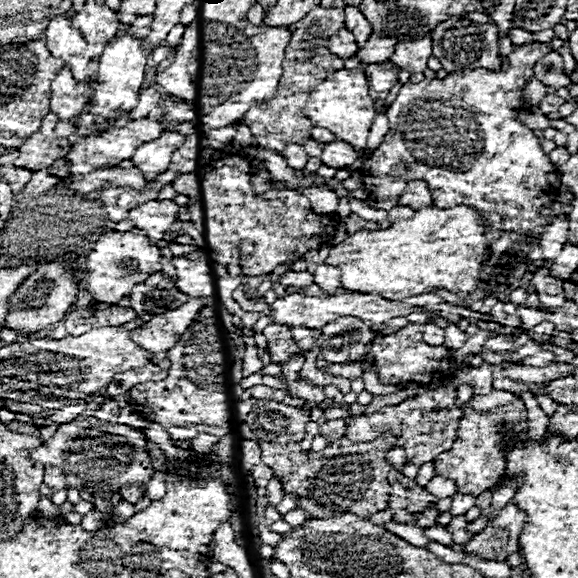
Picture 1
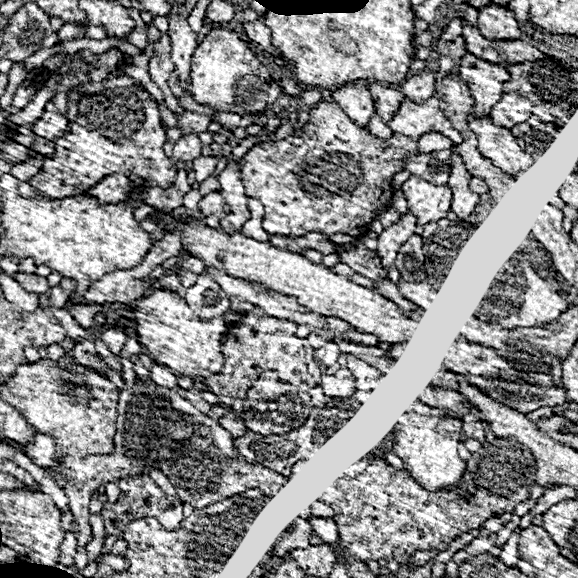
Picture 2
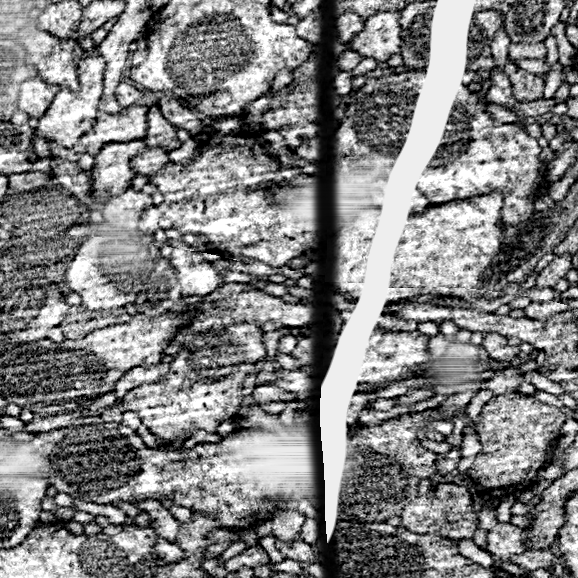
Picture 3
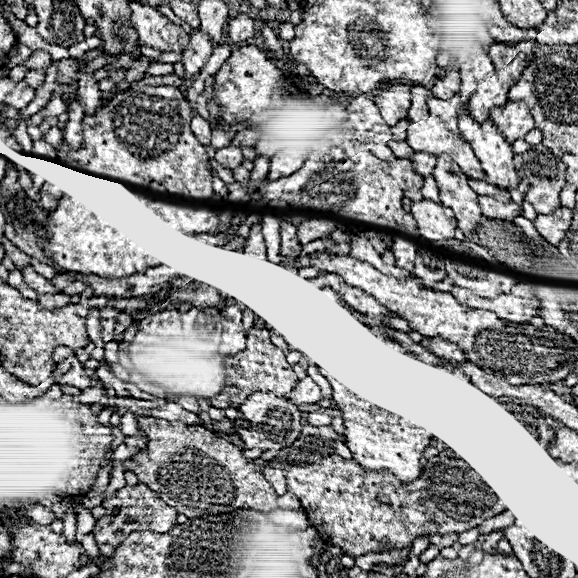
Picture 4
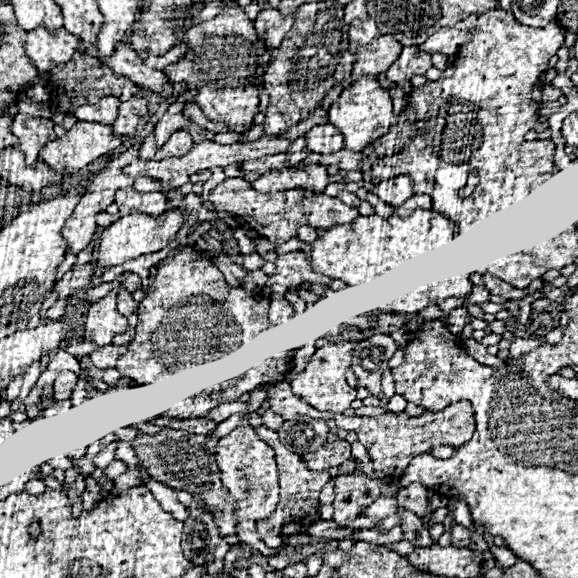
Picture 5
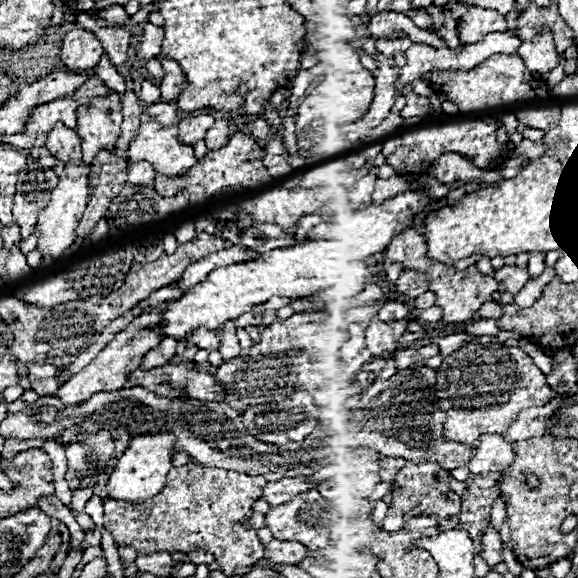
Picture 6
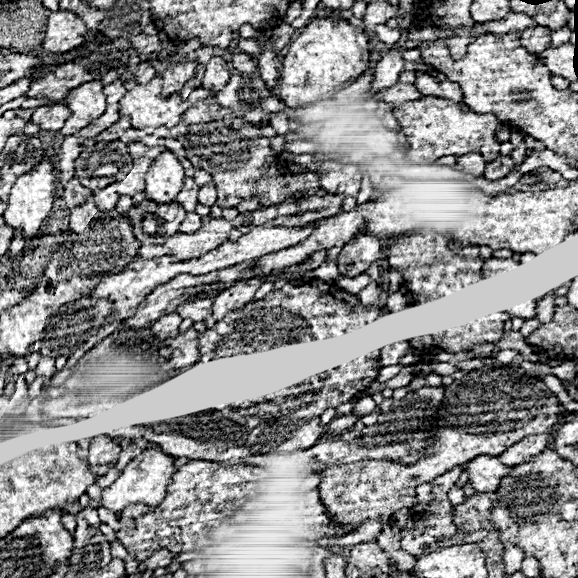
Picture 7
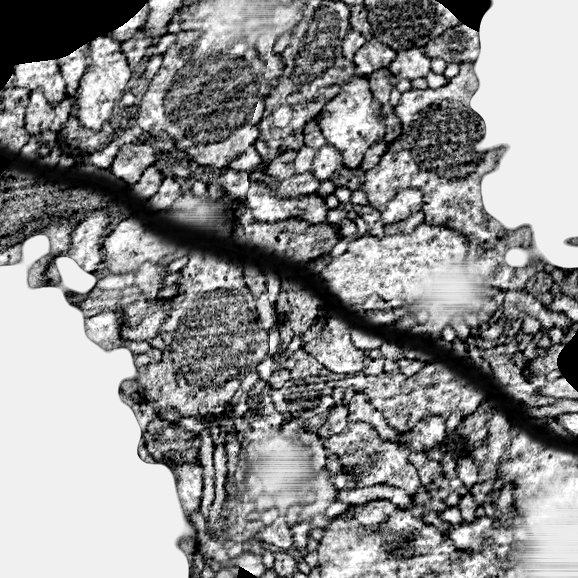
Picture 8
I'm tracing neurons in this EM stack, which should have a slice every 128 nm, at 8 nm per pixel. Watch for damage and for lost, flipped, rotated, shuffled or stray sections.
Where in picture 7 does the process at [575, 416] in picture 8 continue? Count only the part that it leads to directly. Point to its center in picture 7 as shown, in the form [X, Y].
[486, 472]

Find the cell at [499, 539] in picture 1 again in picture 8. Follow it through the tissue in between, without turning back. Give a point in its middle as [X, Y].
[484, 533]

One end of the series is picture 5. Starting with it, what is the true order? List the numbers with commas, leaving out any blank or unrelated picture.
5, 8, 1, 3, 4, 2, 6, 7

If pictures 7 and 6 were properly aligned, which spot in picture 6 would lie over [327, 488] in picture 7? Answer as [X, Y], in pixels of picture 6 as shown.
[317, 490]

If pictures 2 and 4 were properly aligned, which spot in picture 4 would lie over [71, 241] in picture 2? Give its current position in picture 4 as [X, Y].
[91, 246]

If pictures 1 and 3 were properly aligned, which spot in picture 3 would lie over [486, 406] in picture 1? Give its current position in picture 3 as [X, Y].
[514, 411]

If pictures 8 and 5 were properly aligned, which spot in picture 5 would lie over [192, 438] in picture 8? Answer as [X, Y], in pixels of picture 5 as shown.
[191, 449]

